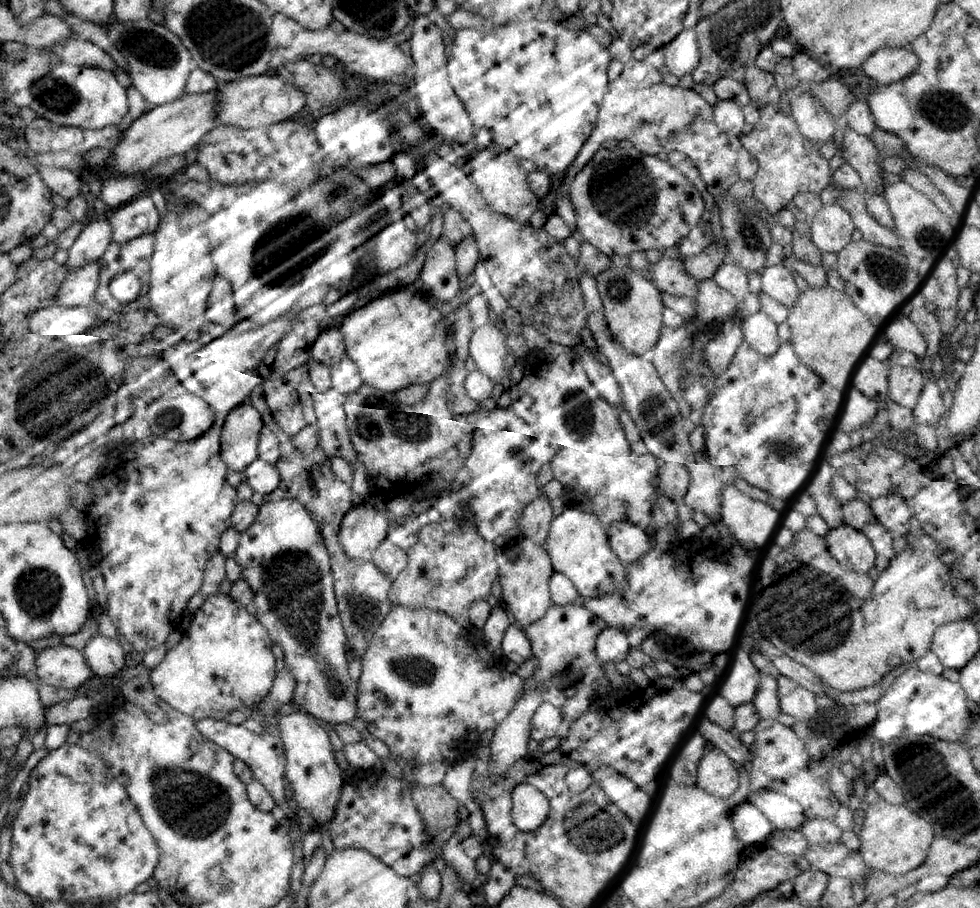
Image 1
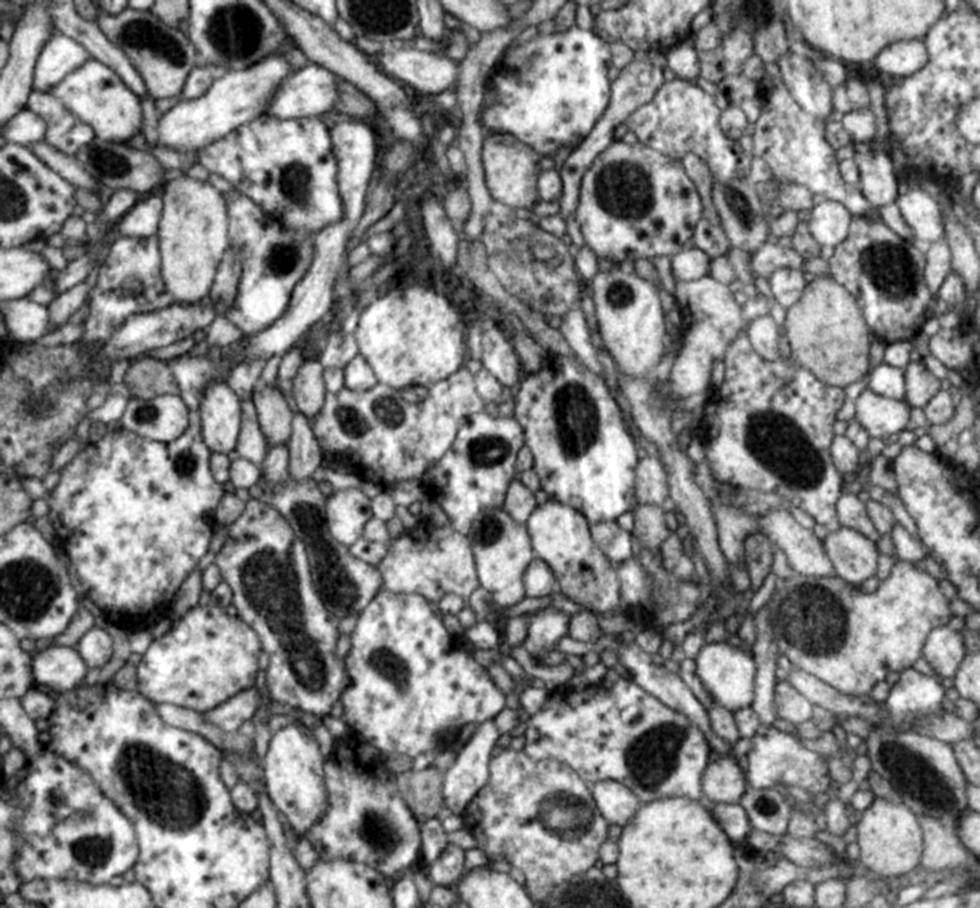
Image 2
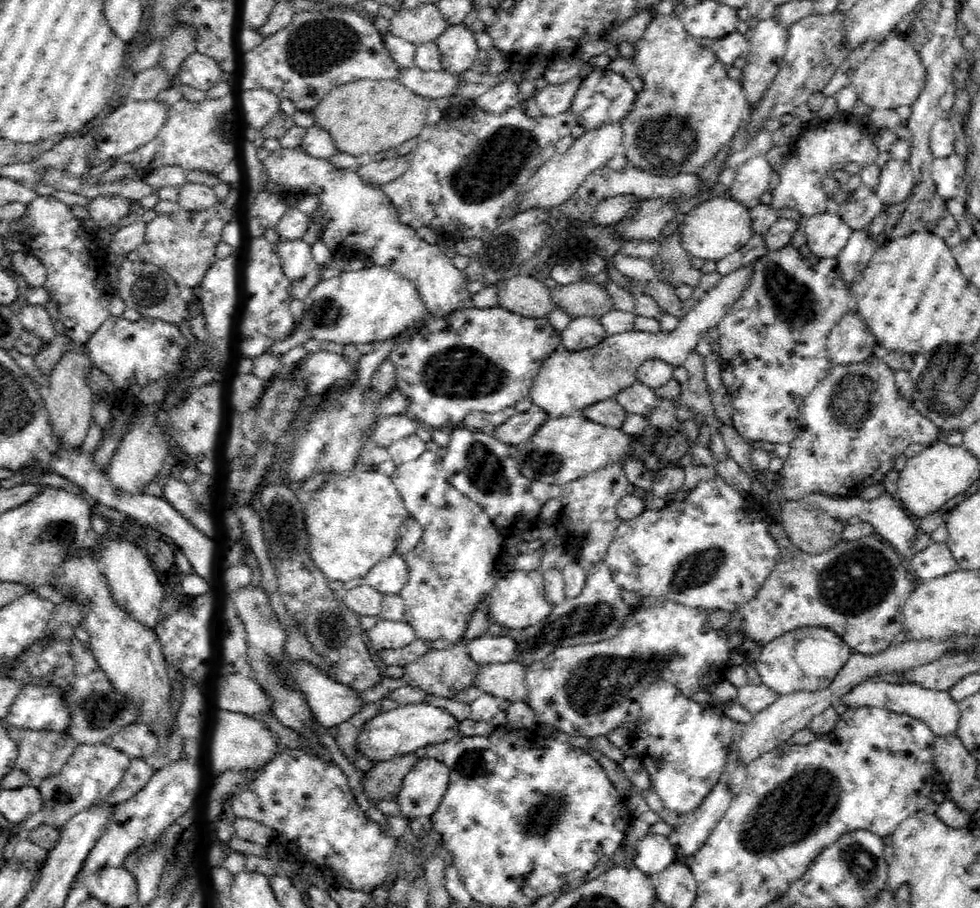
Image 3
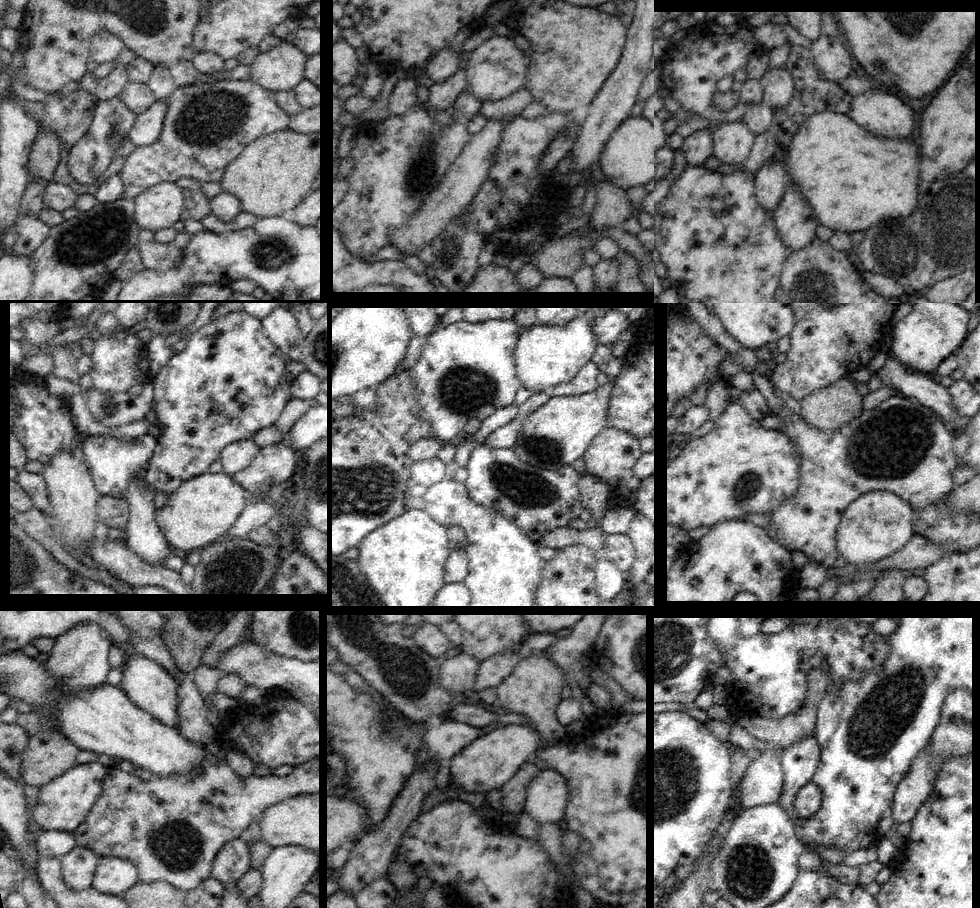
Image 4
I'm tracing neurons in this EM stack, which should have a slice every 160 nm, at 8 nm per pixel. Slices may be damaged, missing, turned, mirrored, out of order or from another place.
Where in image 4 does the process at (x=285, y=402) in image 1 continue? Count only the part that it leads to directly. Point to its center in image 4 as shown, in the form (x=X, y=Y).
(x=534, y=688)

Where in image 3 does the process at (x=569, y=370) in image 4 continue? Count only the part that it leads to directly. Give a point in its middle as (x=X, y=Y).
(x=569, y=379)

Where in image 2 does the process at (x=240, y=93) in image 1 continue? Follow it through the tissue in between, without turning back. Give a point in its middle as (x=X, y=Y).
(x=313, y=92)

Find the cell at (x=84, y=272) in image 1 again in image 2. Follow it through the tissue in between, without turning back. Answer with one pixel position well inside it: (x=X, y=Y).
(x=62, y=309)

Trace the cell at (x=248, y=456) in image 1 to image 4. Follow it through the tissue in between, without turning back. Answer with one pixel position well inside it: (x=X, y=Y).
(x=492, y=759)

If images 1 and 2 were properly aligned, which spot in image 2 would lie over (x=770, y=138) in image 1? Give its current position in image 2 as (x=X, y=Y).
(x=775, y=136)

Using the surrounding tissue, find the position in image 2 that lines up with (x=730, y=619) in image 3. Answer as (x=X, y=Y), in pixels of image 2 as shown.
(x=339, y=707)

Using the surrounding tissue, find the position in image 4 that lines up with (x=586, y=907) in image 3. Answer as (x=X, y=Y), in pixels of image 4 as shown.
(x=730, y=859)

